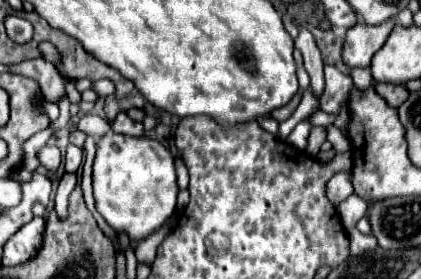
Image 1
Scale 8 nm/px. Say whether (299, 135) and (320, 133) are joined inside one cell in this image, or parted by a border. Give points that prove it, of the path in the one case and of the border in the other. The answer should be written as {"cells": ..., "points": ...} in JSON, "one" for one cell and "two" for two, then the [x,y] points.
{"cells":"two","points":[[305,151],[308,136],[310,135],[311,129],[313,127]]}

